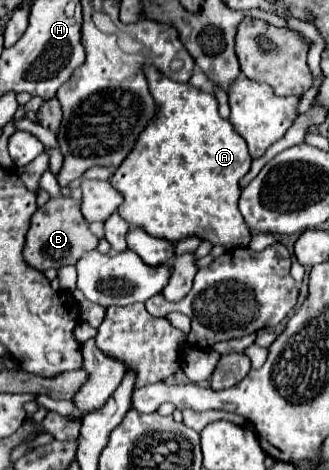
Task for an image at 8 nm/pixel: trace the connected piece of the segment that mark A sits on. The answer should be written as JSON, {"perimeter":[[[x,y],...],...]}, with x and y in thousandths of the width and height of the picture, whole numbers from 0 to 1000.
{"perimeter":[[[441,145],[459,200],[471,217],[483,217],[477,260],[453,264],[422,289],[398,328],[374,340],[374,349],[350,362],[331,383],[337,396],[374,413],[380,430],[362,438],[362,455],[398,481],[441,489],[471,506],[502,506],[538,519],[556,506],[599,502],[611,511],[635,511],[647,523],[672,519],[684,532],[708,532],[726,523],[757,523],[763,489],[751,485],[720,426],[733,417],[726,383],[763,357],[763,332],[751,323],[745,298],[708,277],[708,268],[678,255],[660,238],[653,204],[587,187],[581,179],[544,179],[502,162],[489,162],[471,145]]]}

